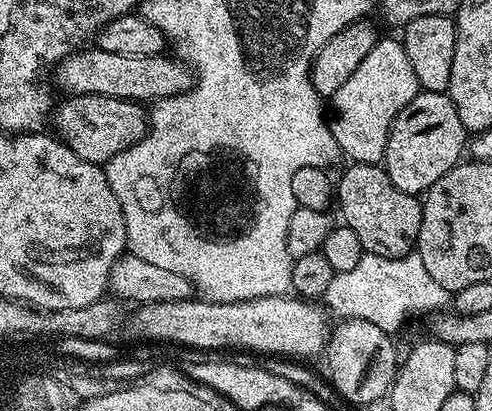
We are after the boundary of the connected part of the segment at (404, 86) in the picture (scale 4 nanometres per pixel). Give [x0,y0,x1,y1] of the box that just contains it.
[328,37,419,164]

